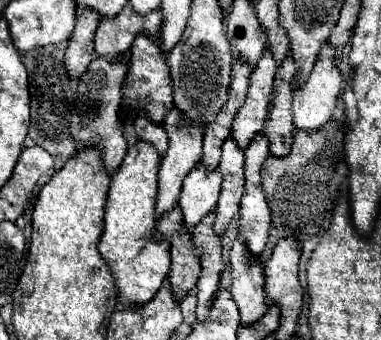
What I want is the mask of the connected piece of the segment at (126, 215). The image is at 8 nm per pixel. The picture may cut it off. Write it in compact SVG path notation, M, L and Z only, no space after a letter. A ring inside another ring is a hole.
M136 142L136 146L128 148L118 172L112 176L108 190L108 200L104 208L104 232L100 236L98 250L114 276L118 290L116 300L124 308L148 304L166 280L170 268L168 246L166 242L162 242L162 238L158 238L158 234L154 234L158 164L158 152L150 144Z

